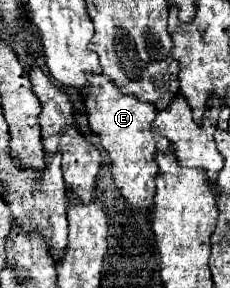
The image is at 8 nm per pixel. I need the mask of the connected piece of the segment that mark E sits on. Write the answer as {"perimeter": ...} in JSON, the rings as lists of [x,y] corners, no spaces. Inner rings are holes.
{"perimeter":[[[86,73],[86,79],[90,85],[86,87],[84,103],[90,129],[104,137],[100,143],[110,155],[110,171],[114,175],[114,183],[120,187],[122,197],[128,199],[134,209],[148,211],[154,199],[154,177],[158,173],[154,153],[170,149],[170,141],[160,137],[158,131],[154,131],[152,127],[156,107],[152,103],[134,99],[134,95],[120,93],[118,87],[114,87],[114,83],[110,83],[104,73]]]}

